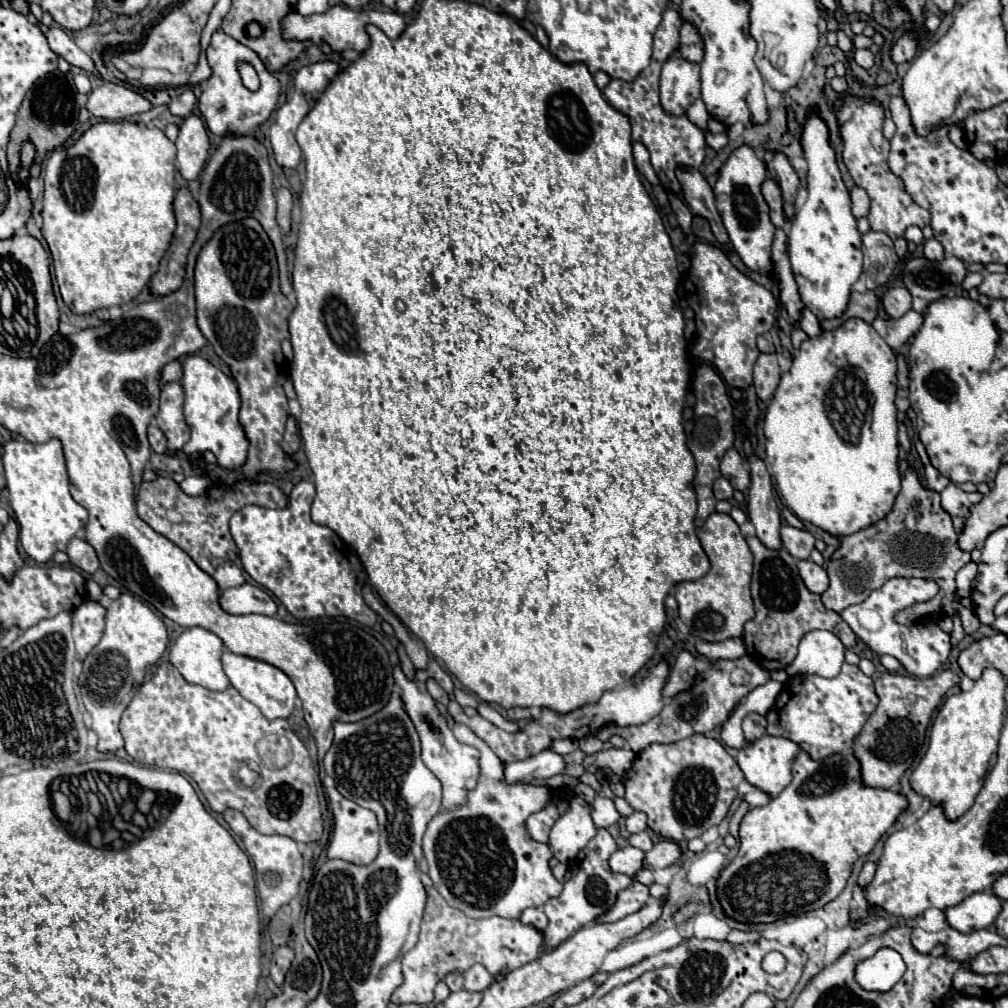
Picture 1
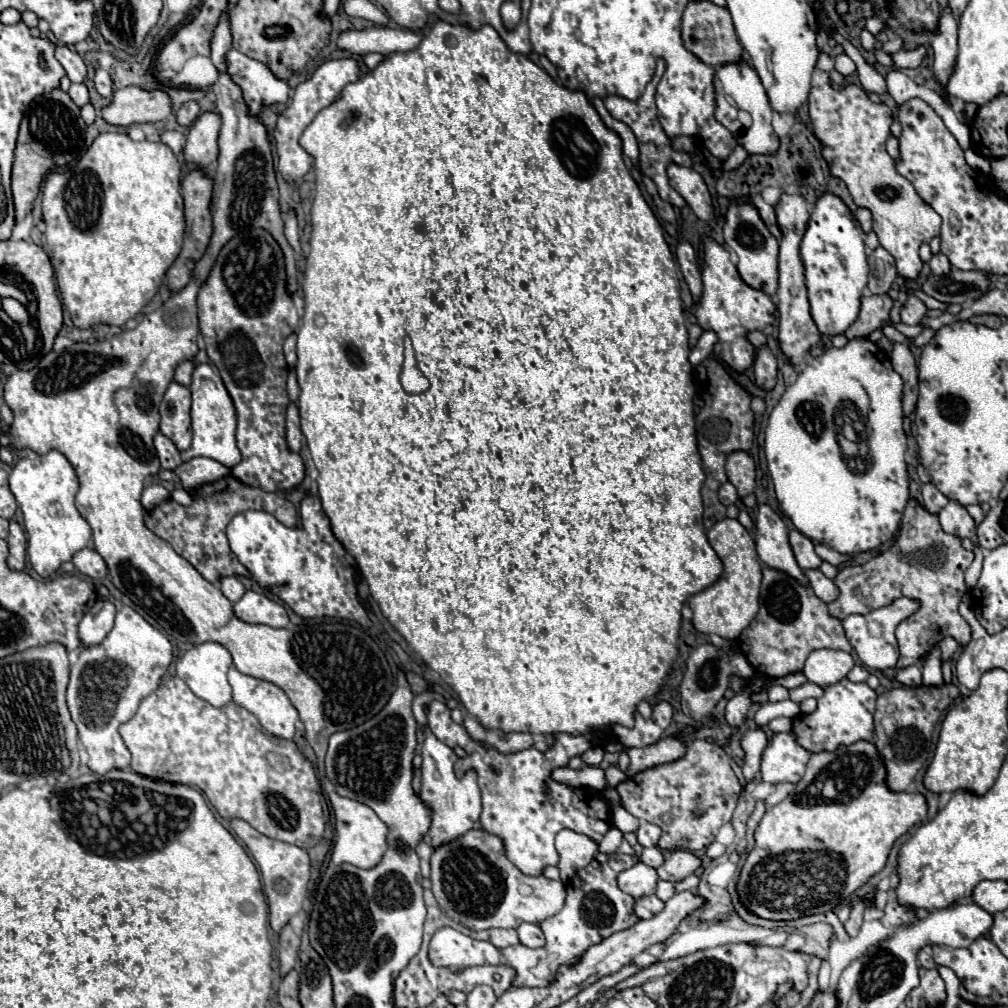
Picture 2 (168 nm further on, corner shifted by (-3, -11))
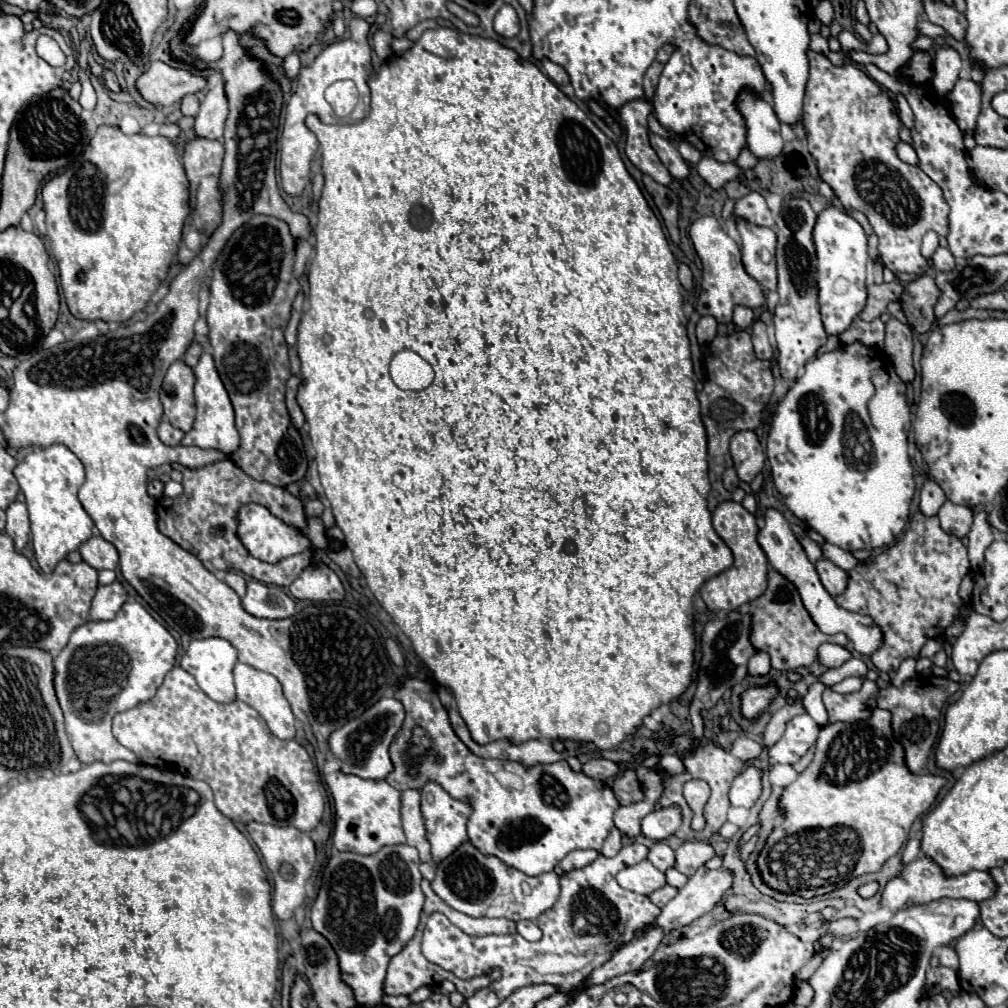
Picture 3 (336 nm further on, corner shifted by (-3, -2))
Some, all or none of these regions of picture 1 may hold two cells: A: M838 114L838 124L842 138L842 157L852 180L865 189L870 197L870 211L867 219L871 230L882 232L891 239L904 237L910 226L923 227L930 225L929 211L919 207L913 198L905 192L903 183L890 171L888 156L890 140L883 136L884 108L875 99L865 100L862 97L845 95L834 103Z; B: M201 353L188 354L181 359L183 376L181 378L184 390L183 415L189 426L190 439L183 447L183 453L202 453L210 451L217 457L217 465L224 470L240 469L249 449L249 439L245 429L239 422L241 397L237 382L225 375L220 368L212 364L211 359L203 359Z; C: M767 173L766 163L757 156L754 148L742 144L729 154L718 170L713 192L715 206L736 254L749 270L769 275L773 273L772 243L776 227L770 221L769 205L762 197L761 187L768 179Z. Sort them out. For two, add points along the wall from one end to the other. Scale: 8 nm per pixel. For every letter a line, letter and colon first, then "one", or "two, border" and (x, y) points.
A: one
B: one
C: one

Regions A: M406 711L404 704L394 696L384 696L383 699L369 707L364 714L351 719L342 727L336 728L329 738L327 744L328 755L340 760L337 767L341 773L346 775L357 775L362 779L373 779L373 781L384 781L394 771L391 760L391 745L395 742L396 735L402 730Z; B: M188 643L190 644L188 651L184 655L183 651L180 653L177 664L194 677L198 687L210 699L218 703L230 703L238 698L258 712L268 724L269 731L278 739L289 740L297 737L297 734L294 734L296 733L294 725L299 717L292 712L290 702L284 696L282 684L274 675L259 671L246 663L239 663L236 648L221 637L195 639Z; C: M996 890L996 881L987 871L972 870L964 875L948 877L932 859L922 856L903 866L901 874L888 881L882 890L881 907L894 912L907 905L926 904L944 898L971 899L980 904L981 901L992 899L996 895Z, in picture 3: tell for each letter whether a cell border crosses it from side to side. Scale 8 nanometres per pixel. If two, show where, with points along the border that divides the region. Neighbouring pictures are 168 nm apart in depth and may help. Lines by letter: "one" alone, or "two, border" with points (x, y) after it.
A: one
B: two, border (237, 661), (232, 668), (236, 698)
C: one

